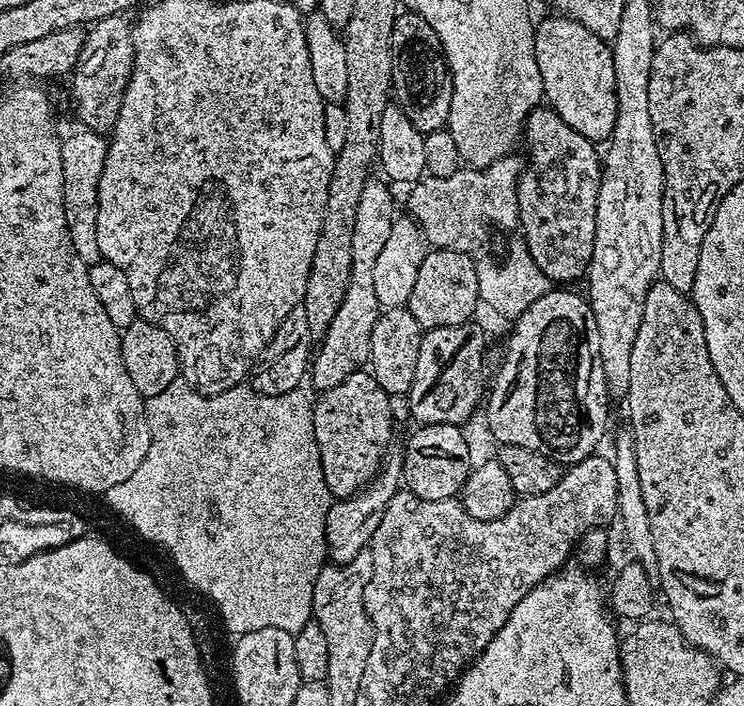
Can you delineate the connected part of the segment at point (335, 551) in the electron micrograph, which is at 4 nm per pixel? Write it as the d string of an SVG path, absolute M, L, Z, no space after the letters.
M392 450L385 455L380 471L368 483L367 488L354 496L333 503L330 514L326 518L326 538L331 563L345 564L371 545L374 530L378 530L378 522L382 522L382 514L386 514L386 506L390 506L390 498L401 491L404 483L404 454L400 450Z

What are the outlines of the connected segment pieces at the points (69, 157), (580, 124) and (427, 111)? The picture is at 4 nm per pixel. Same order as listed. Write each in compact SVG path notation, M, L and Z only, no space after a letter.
M79 130L73 136L65 135L60 141L62 146L62 182L64 183L64 209L66 210L66 230L70 230L70 242L74 242L74 250L78 254L78 258L82 258L82 262L94 265L102 258L98 250L98 182L102 174L102 166L106 166L106 154L108 153L108 140L99 132L89 132L87 130Z
M551 15L535 25L534 34L534 58L538 58L538 74L542 74L547 107L557 112L566 126L574 126L582 138L607 142L612 139L618 114L614 58L609 41L598 38L598 34L568 16Z
M401 11L390 34L392 43L392 96L410 122L425 134L439 132L447 125L452 97L452 75L444 63L444 51L434 26L417 12Z

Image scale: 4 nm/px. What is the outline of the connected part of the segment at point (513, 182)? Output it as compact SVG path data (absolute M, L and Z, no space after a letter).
M516 154L509 155L503 160L495 160L489 168L473 168L462 166L454 174L449 176L425 175L411 189L408 196L408 208L416 225L422 230L425 241L432 248L449 248L459 252L475 253L475 248L480 248L488 240L488 231L492 227L513 228L520 223L520 211L518 210L518 194L516 187L520 181L522 160Z

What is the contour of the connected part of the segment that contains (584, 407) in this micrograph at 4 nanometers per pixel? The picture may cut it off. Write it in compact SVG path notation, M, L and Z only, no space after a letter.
M549 290L548 293L538 298L521 316L514 320L511 325L512 337L508 340L508 349L504 352L504 361L500 364L500 373L496 376L496 381L491 381L490 391L486 396L486 408L488 404L488 428L492 431L492 436L496 439L497 445L509 444L510 446L522 446L526 450L534 450L543 456L549 456L551 460L556 461L561 466L571 466L593 455L600 444L600 439L604 436L604 431L608 428L608 403L610 397L608 387L602 374L602 358L598 350L598 326L594 322L592 308L583 295L572 290Z

